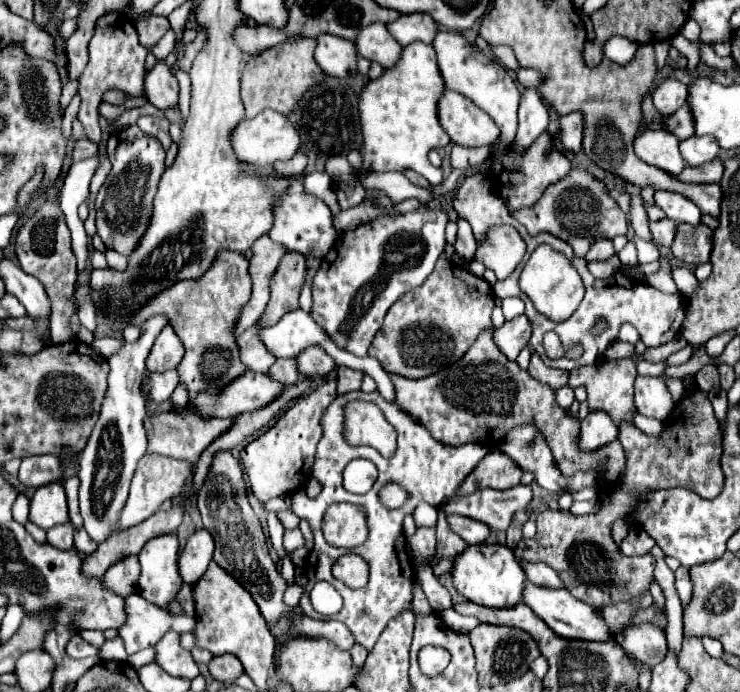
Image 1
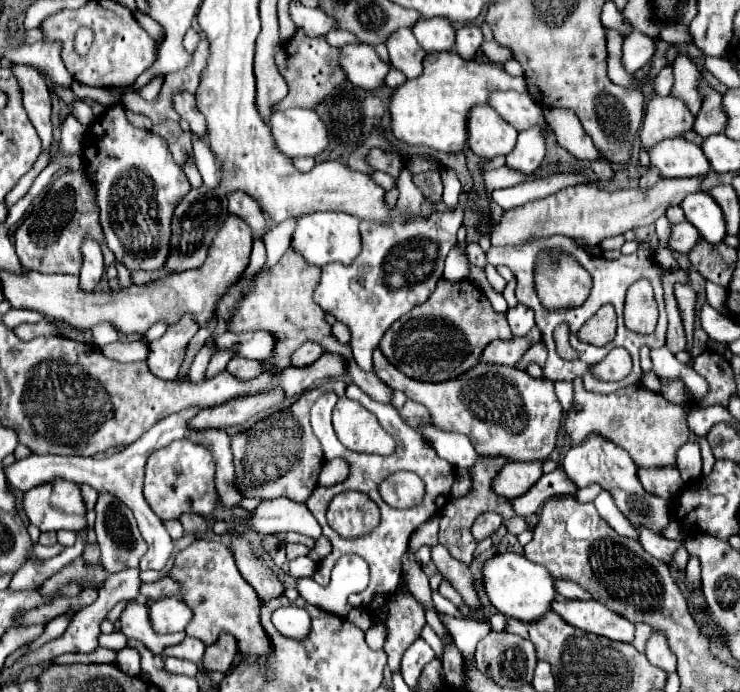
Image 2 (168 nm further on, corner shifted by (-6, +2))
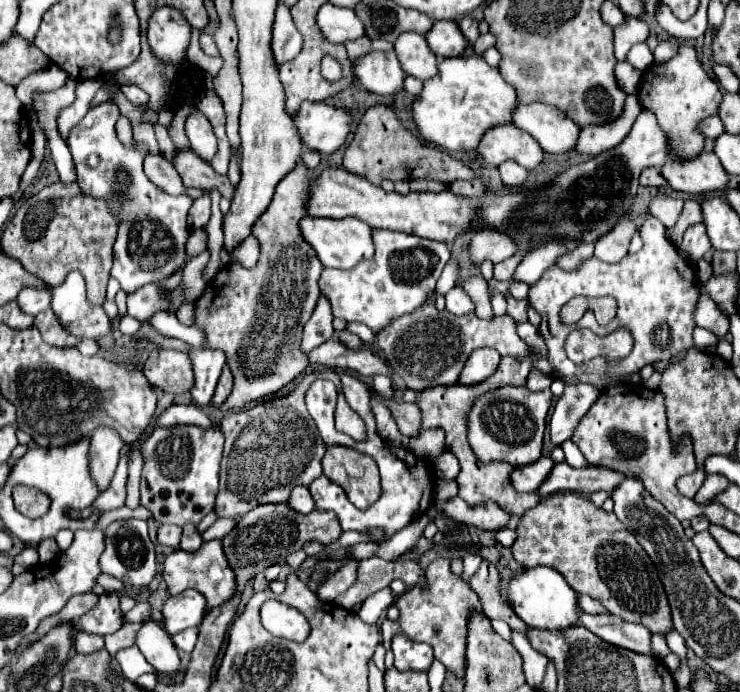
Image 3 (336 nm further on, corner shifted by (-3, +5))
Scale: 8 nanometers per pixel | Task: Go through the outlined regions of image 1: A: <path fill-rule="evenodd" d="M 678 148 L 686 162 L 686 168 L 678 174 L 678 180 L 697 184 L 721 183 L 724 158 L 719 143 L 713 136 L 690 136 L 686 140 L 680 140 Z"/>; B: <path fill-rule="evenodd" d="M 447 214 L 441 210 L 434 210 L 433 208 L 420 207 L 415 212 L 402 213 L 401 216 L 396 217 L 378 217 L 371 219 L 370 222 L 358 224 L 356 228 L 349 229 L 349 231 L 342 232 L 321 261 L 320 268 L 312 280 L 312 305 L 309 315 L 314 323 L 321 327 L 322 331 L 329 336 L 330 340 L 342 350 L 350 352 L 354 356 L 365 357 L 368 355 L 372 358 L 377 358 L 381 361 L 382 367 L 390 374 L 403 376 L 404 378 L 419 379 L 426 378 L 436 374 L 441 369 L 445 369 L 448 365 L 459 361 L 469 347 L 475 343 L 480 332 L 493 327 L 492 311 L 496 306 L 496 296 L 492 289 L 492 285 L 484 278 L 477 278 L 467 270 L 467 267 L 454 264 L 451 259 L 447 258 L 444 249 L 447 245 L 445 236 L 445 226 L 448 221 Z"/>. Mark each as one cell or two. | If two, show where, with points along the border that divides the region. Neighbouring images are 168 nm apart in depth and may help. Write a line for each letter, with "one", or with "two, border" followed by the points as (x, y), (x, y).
A: two, border (720, 155), (718, 154), (712, 160), (700, 165), (686, 166)
B: two, border (443, 253), (426, 278), (387, 310), (367, 348), (368, 354)

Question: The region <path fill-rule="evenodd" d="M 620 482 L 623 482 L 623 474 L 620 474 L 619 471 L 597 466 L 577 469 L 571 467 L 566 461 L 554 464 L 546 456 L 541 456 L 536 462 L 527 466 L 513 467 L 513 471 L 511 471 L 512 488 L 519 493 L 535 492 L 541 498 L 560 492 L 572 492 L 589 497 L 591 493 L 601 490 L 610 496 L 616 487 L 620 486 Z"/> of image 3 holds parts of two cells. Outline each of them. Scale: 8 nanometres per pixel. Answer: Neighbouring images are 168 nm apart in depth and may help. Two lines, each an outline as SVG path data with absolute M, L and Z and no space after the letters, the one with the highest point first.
M541 456L536 462L527 466L513 467L511 471L512 488L519 493L535 492L550 474L552 466L550 458Z
M562 461L553 463L550 474L535 493L541 498L560 492L589 497L591 493L603 490L610 496L620 486L620 482L623 482L623 474L619 471L597 466L577 469Z

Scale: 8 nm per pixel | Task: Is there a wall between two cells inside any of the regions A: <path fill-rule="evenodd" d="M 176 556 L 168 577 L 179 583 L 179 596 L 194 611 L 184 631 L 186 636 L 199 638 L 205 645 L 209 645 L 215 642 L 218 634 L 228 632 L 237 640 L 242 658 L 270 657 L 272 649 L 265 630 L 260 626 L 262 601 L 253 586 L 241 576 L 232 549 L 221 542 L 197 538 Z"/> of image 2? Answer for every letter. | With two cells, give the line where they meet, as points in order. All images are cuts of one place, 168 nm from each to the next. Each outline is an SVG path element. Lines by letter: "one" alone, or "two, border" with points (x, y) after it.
A: one

